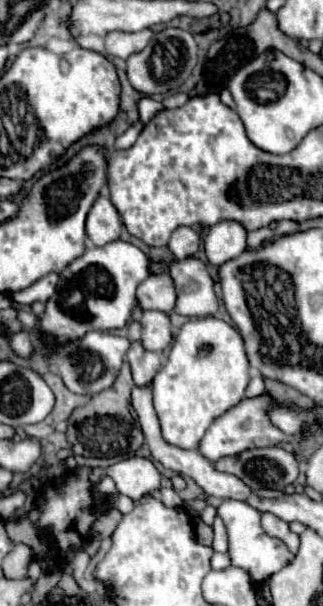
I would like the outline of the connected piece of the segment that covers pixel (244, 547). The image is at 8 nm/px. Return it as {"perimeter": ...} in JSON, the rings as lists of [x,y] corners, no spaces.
{"perimeter":[[[226,499],[218,507],[218,517],[224,521],[224,527],[228,533],[228,555],[232,559],[232,565],[250,571],[256,583],[274,575],[286,563],[290,563],[290,559],[294,559],[294,555],[288,551],[288,547],[280,539],[272,539],[262,531],[260,513],[254,507],[246,503],[238,503],[234,499]]]}

